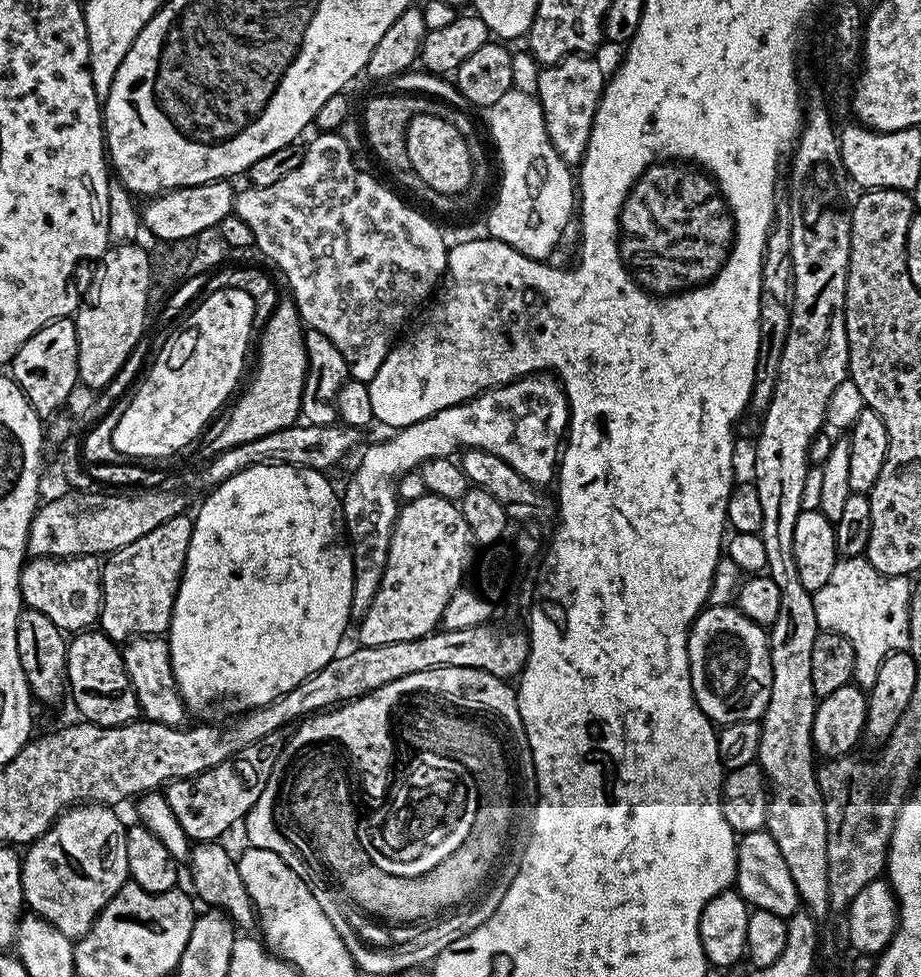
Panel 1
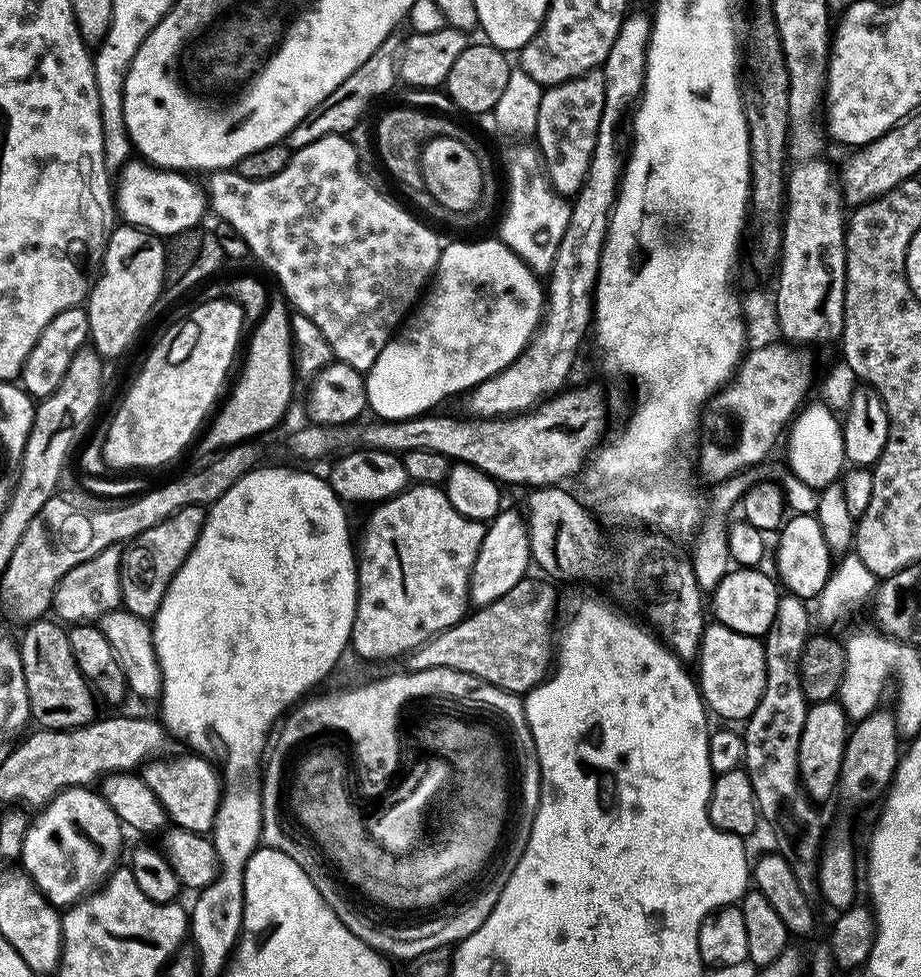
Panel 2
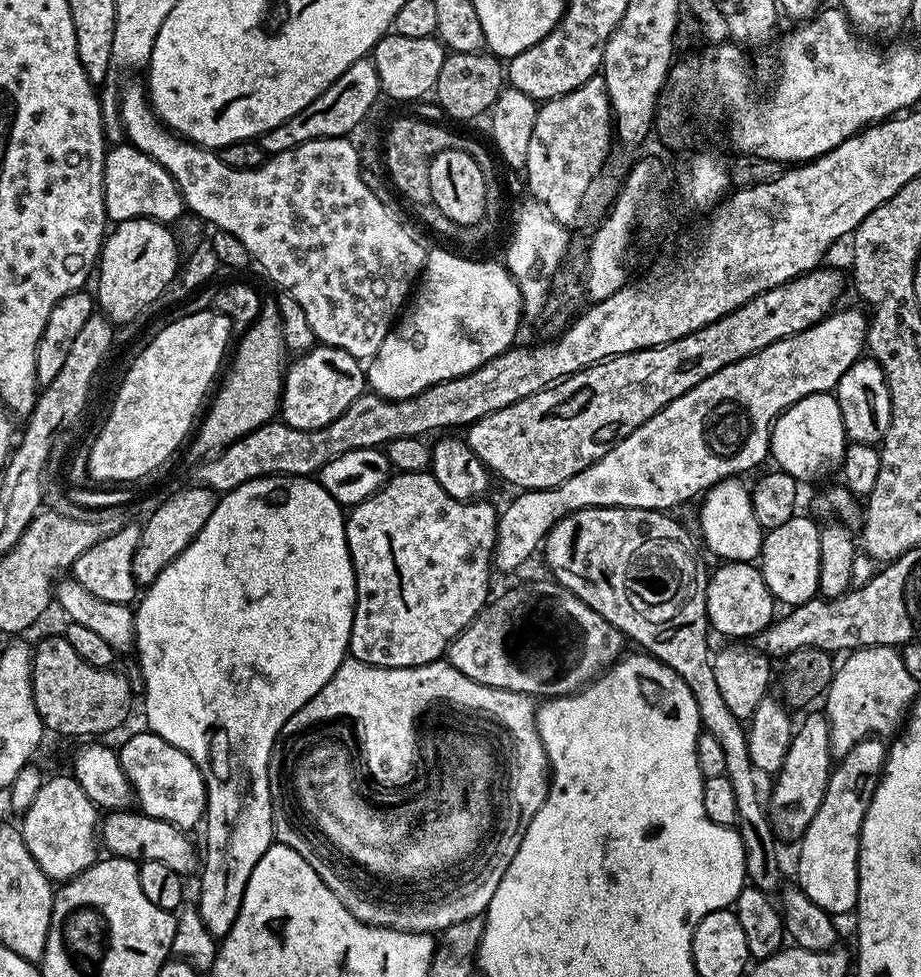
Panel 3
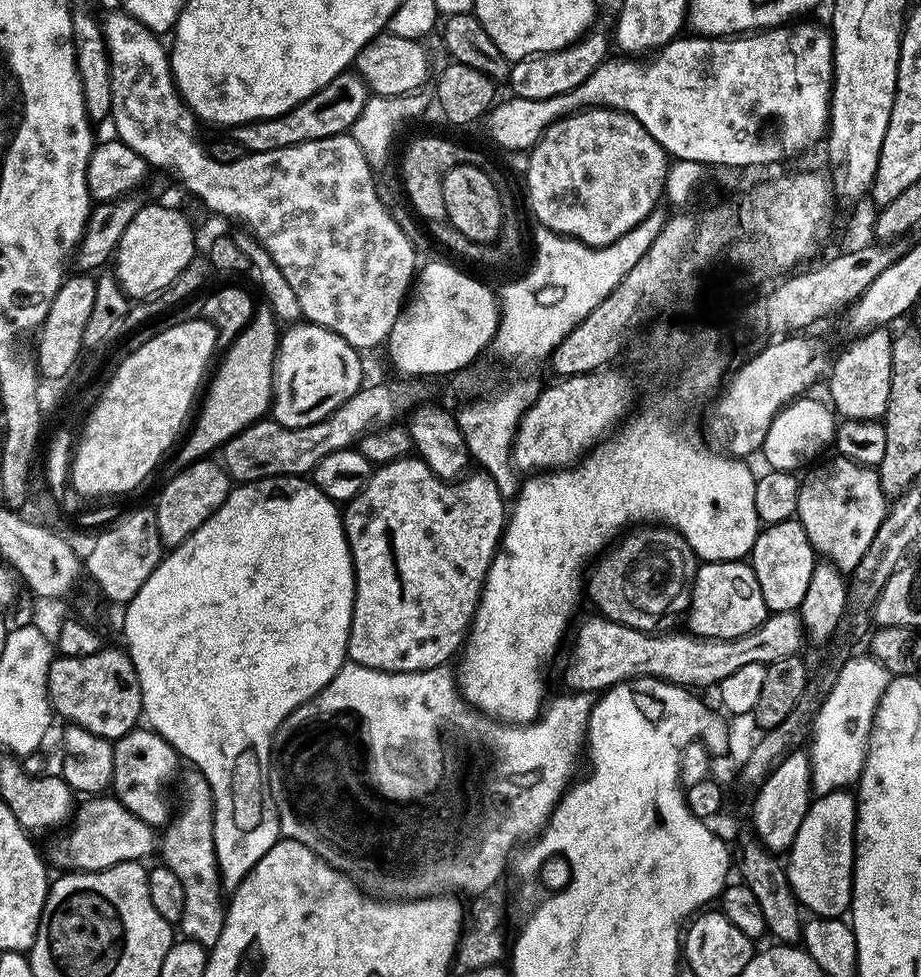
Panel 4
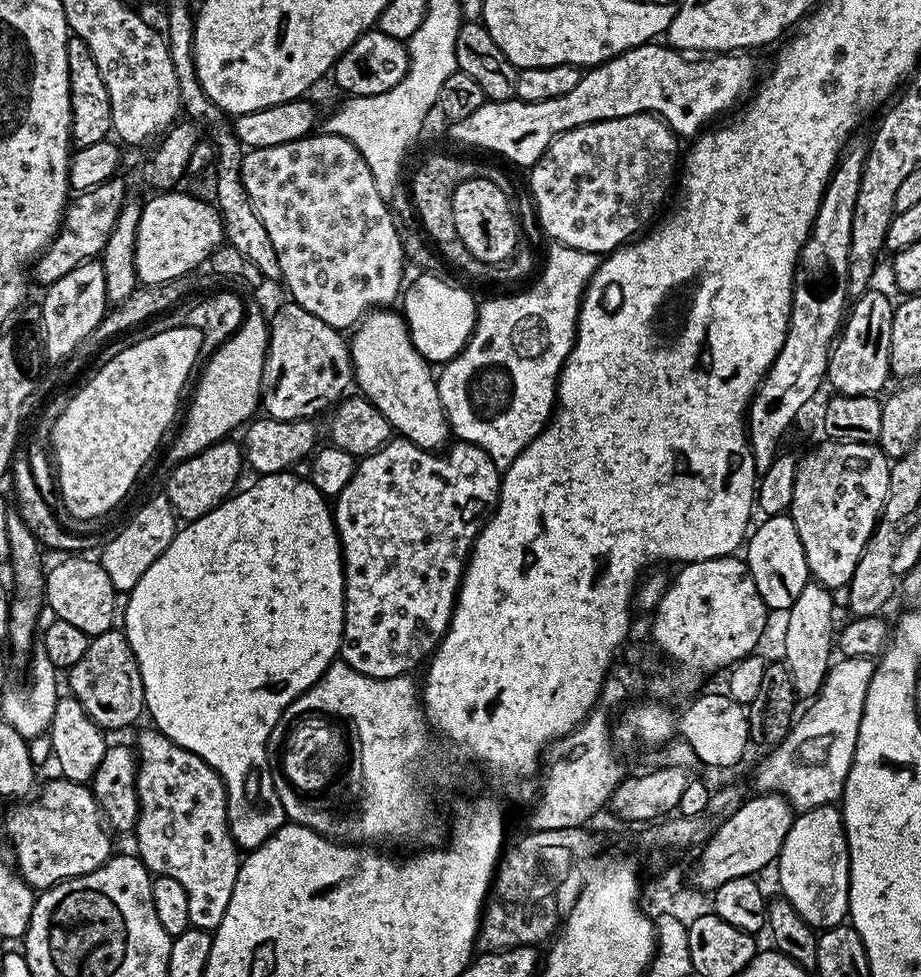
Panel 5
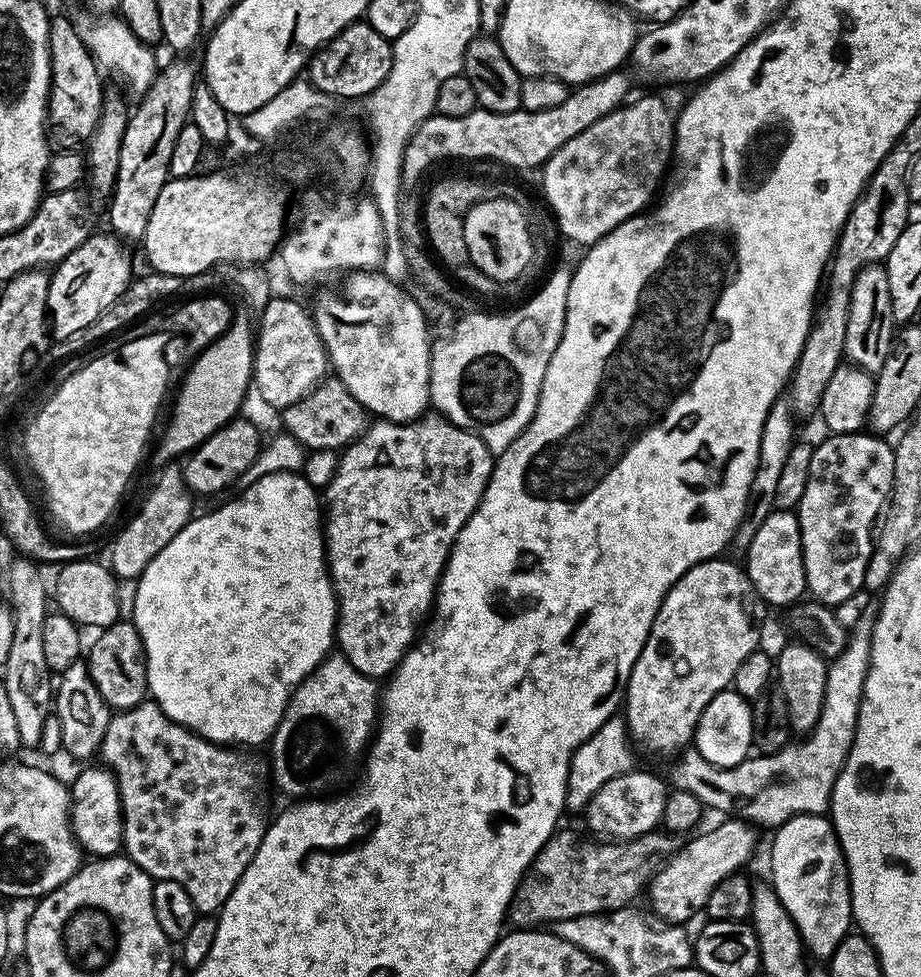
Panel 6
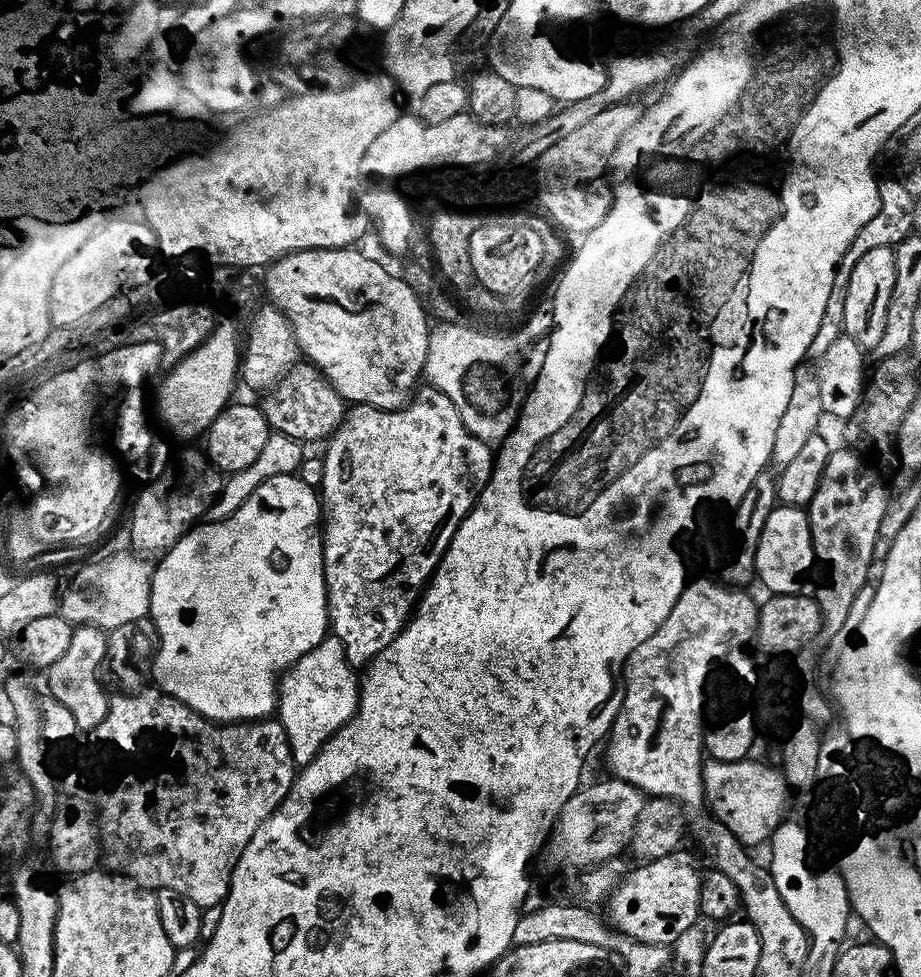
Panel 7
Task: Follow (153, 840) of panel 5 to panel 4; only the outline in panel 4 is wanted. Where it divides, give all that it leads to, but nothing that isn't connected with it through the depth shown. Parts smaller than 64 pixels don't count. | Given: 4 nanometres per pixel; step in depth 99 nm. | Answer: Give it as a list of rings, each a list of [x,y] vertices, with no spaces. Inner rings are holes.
[[[188,770],[188,773],[183,776],[184,773],[178,780],[178,788],[180,784],[180,805],[178,803],[175,805],[174,815],[159,837],[158,852],[159,855],[164,855],[163,867],[174,870],[174,874],[178,874],[178,878],[182,878],[182,886],[186,890],[186,910],[182,914],[178,925],[179,931],[184,931],[181,932],[183,939],[193,940],[204,948],[211,950],[218,942],[219,936],[222,935],[226,911],[225,901],[223,899],[220,901],[222,881],[216,855],[214,854],[214,798],[210,790],[210,782],[206,782],[206,778],[202,773]]]

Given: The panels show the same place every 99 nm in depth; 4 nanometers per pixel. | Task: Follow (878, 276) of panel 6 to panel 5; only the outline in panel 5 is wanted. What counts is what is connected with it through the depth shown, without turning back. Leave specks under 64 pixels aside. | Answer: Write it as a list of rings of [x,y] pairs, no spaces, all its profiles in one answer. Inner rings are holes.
[[[869,290],[855,297],[842,325],[842,335],[835,341],[828,358],[826,380],[839,395],[876,396],[885,391],[884,383],[890,380],[888,363],[893,307],[893,301],[888,301],[884,292]]]

